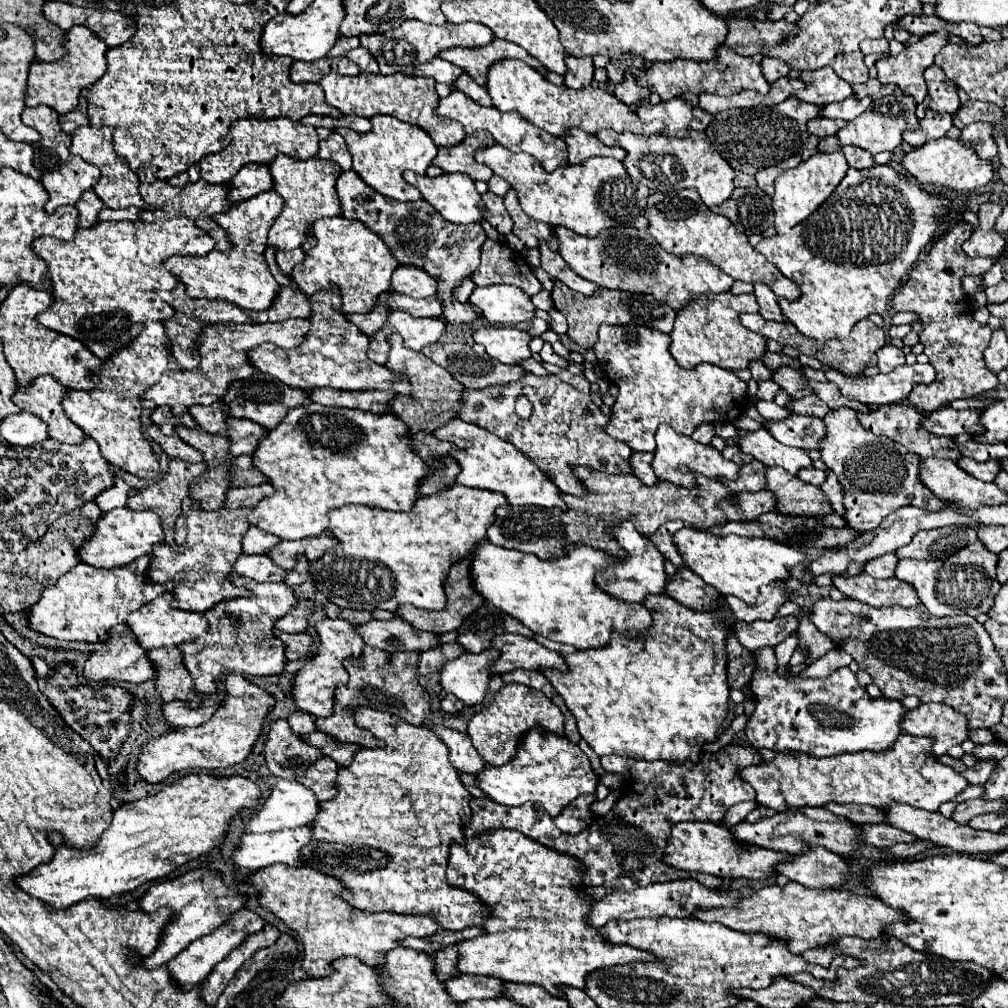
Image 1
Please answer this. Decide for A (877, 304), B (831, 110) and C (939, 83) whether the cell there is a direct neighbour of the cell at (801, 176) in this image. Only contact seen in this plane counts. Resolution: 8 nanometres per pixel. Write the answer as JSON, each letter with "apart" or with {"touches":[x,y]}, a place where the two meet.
{"A":{"touches":[818,207]},"B":"apart","C":"apart"}

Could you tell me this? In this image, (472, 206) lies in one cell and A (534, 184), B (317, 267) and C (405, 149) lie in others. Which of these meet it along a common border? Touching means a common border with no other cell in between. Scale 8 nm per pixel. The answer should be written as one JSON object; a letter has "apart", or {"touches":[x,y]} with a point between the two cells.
{"A":"apart","B":"apart","C":{"touches":[412,183]}}

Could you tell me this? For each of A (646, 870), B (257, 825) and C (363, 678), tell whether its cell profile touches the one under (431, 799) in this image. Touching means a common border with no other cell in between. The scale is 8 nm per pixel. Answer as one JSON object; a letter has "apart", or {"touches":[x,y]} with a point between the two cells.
{"A":{"touches":[470,807]},"B":{"touches":[317,814]},"C":{"touches":[374,734]}}

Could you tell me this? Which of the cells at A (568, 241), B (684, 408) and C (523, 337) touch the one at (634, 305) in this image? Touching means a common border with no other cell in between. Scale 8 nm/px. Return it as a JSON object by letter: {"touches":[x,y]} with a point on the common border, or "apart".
{"A":{"touches":[642,293]},"B":{"touches":[627,324]},"C":"apart"}

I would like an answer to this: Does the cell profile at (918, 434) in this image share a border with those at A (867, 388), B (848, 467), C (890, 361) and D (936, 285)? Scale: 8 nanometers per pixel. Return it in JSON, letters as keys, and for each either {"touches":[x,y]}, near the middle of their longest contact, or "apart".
{"A":{"touches":[889,404]},"B":{"touches":[887,437]},"C":"apart","D":{"touches":[916,408]}}

